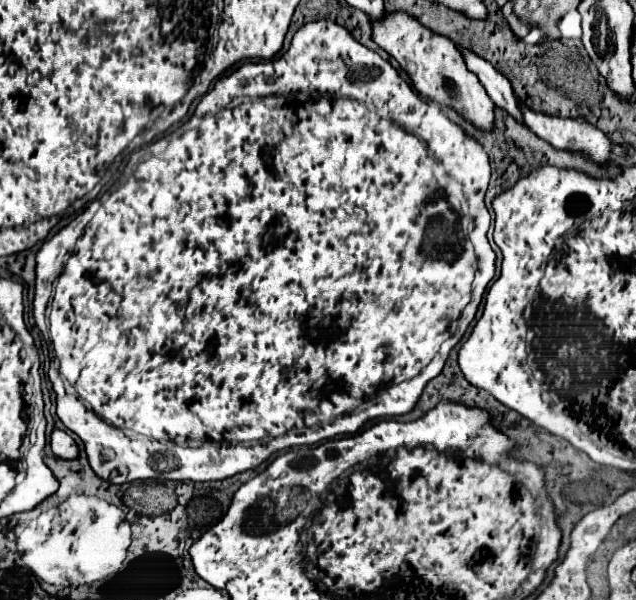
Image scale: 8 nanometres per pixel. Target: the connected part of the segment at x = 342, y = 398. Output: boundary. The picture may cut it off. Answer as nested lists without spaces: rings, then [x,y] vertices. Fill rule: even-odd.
[[[315,20],[315,22],[307,22],[303,24],[293,40],[287,52],[283,52],[279,58],[271,60],[271,62],[247,62],[243,64],[237,72],[233,72],[227,78],[221,78],[213,90],[209,90],[201,102],[197,104],[193,116],[181,124],[179,128],[175,128],[171,134],[165,134],[163,138],[155,140],[147,147],[134,152],[128,164],[126,165],[121,177],[114,184],[114,187],[105,194],[99,210],[93,214],[91,222],[87,222],[83,216],[77,216],[71,224],[67,224],[65,228],[61,228],[53,238],[45,240],[37,252],[37,266],[35,266],[35,300],[33,300],[33,315],[35,324],[40,331],[47,330],[46,309],[51,298],[51,290],[53,290],[53,282],[57,280],[55,286],[55,294],[53,294],[53,302],[51,302],[51,314],[49,314],[49,326],[51,326],[51,342],[55,348],[55,356],[59,360],[59,368],[51,370],[51,384],[53,390],[57,394],[57,416],[61,418],[61,422],[75,432],[83,446],[85,446],[85,454],[89,460],[89,466],[93,468],[93,472],[101,478],[107,480],[111,484],[125,484],[125,482],[133,482],[133,480],[193,480],[193,482],[211,482],[211,480],[223,480],[223,478],[231,478],[239,472],[245,470],[253,470],[257,468],[261,462],[265,462],[271,454],[285,450],[285,448],[293,448],[293,446],[307,446],[307,444],[315,444],[327,438],[335,438],[335,436],[343,436],[343,434],[353,434],[361,428],[361,424],[365,424],[367,420],[373,418],[383,418],[383,416],[401,416],[413,410],[413,406],[417,404],[425,384],[435,378],[447,361],[451,348],[454,348],[462,339],[465,331],[469,326],[469,322],[475,318],[477,306],[480,305],[483,293],[486,290],[489,280],[495,275],[495,252],[491,248],[487,236],[487,231],[491,223],[491,216],[485,205],[485,194],[487,184],[491,178],[491,166],[489,166],[489,156],[485,152],[485,148],[473,138],[469,136],[459,124],[451,122],[447,118],[447,114],[443,114],[439,110],[437,104],[431,104],[427,100],[423,100],[399,74],[397,70],[383,60],[377,52],[365,48],[363,44],[359,44],[349,30],[345,30],[343,26],[331,22],[331,20]],[[267,78],[273,78],[273,82],[265,82]],[[241,80],[249,80],[247,86],[241,86]],[[469,215],[475,222],[475,244],[467,242],[467,228],[469,228]]]

